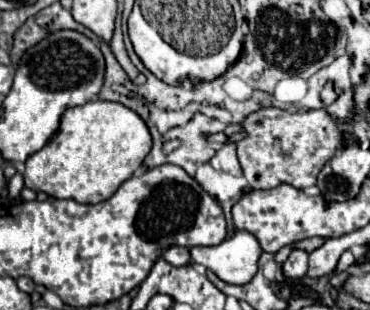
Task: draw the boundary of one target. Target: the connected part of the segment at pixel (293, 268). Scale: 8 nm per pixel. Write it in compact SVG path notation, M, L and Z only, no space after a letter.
M293 250L289 254L289 258L285 260L285 264L283 264L283 276L285 276L285 280L289 280L289 282L303 280L303 276L307 274L307 260L309 260L307 252Z

